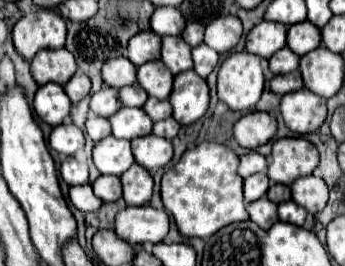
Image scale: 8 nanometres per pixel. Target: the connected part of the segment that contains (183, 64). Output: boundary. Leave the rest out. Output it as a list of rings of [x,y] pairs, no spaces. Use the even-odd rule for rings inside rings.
[[[162,37],[162,61],[172,71],[172,75],[192,69],[190,51],[190,45],[186,45],[182,37]]]

